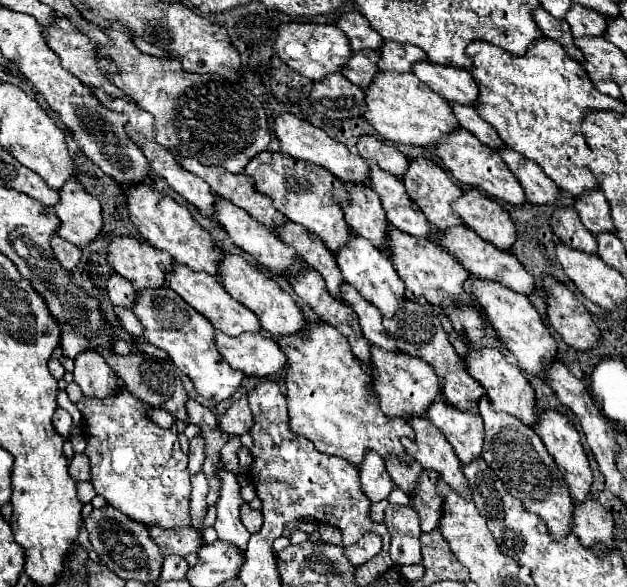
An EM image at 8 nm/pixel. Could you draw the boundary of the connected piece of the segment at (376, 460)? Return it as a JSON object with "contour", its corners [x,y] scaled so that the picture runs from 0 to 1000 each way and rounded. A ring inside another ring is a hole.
{"contour":[[[587,767],[581,773],[581,787],[571,794],[571,807],[577,838],[587,842],[593,855],[616,852],[619,842],[625,838],[625,818],[616,804],[612,784],[606,784],[606,777],[596,767]]]}

